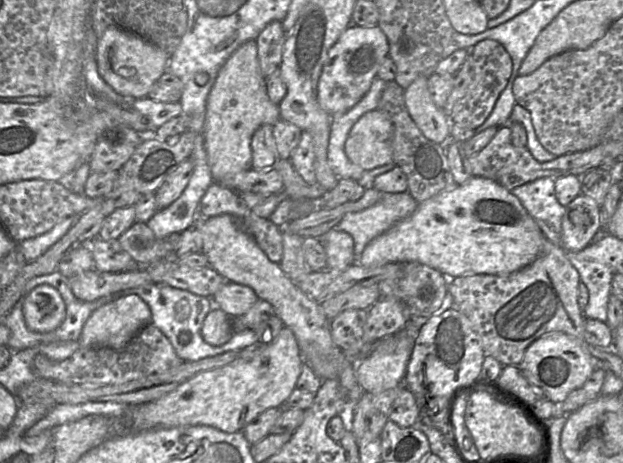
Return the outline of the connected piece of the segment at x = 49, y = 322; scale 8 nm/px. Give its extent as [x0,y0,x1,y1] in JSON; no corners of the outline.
[23,284,66,333]

